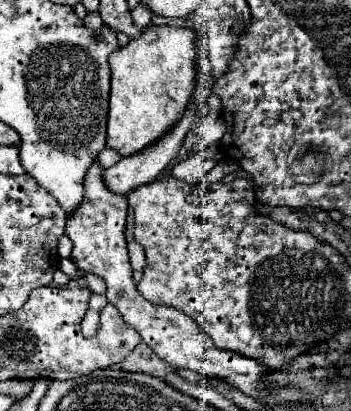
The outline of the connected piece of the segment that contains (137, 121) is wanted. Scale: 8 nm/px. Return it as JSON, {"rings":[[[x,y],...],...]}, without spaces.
{"rings":[[[150,25],[144,27],[138,37],[130,39],[126,47],[118,47],[118,51],[110,55],[112,89],[106,145],[126,157],[158,139],[162,131],[168,131],[188,107],[196,89],[196,57],[196,27]]]}

